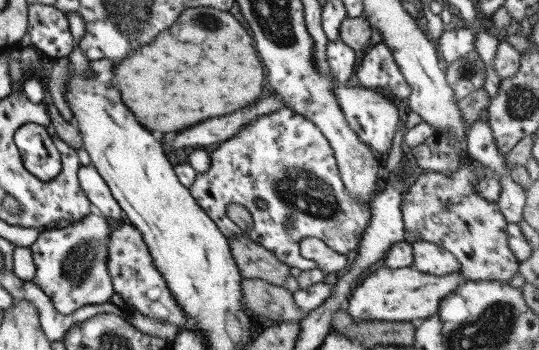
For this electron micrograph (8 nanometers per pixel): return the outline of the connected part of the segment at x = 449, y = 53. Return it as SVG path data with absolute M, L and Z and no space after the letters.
M464 24L459 25L456 29L443 30L442 34L436 41L436 51L440 55L440 64L442 70L452 61L456 61L458 57L470 53L474 48L474 36L476 36L476 29L472 31L470 27Z

